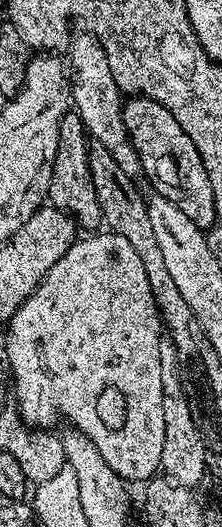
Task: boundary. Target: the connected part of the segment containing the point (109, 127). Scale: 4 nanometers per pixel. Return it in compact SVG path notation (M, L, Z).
M80 32L72 42L72 66L70 62L70 102L93 141L97 141L121 165L122 172L136 178L140 161L137 150L129 139L125 126L122 91L110 72L110 60L102 44L92 34Z

